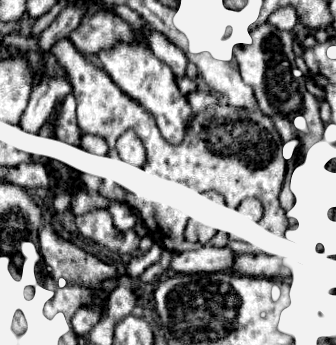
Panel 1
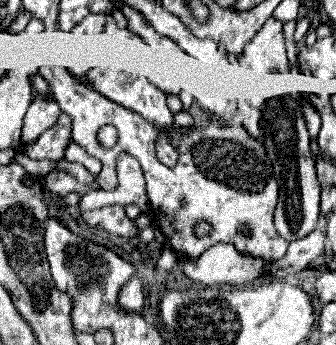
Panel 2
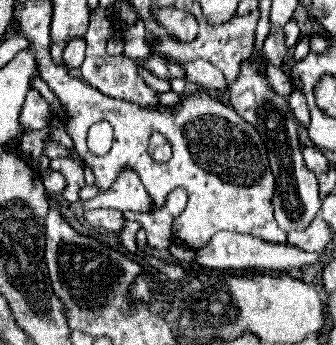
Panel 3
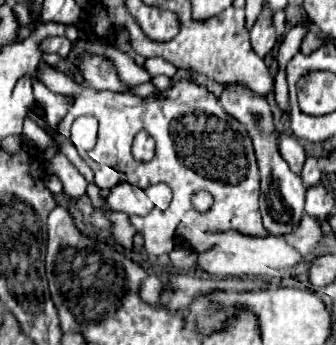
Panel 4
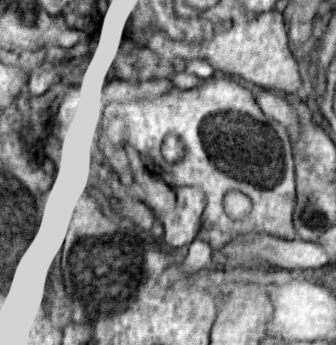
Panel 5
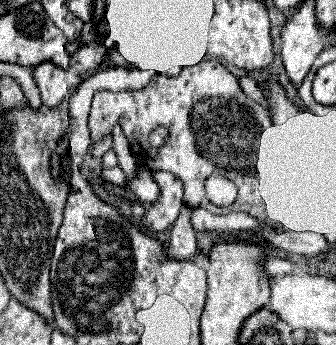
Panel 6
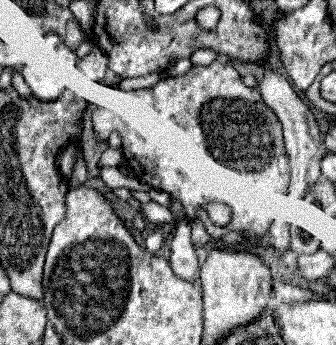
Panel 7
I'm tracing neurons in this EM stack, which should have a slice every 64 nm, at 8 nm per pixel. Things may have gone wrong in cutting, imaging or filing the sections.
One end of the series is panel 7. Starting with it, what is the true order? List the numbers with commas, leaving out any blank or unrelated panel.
7, 6, 5, 4, 3, 2, 1

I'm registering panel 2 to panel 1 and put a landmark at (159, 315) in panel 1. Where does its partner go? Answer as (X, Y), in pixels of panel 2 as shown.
(160, 325)

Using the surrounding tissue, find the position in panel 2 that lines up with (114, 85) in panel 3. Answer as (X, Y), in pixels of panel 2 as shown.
(122, 89)

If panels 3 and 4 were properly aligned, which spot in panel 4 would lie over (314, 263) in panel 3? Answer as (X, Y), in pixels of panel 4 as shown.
(297, 261)

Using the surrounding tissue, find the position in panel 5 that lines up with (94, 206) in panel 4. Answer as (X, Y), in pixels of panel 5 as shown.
(114, 196)

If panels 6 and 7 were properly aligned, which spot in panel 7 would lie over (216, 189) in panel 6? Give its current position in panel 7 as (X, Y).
(212, 211)

